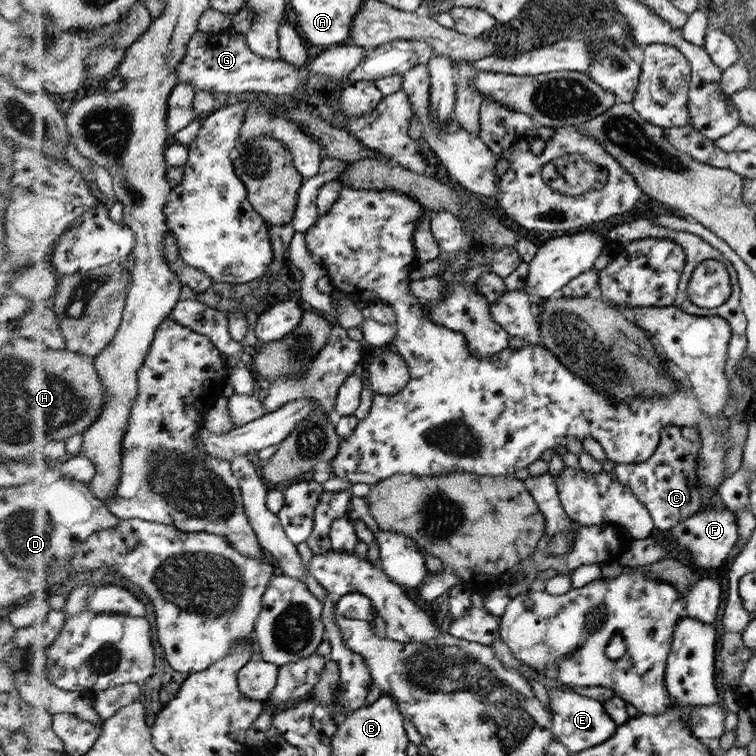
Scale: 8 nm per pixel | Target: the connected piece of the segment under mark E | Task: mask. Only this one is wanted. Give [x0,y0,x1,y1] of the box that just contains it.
[548,689,617,754]

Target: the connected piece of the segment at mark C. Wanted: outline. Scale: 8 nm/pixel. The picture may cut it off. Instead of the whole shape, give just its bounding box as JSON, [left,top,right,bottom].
[613,424,706,533]

